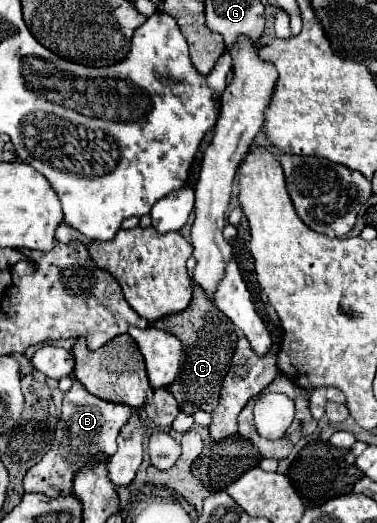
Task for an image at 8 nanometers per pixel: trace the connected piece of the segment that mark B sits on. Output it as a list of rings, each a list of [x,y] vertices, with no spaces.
[[[74,379],[68,393],[64,393],[62,403],[62,415],[56,425],[54,443],[52,449],[44,455],[40,463],[36,463],[24,479],[24,491],[38,491],[44,495],[66,495],[72,493],[72,479],[74,471],[82,467],[82,463],[88,463],[94,459],[98,451],[106,453],[108,457],[116,451],[116,437],[118,431],[126,425],[126,419],[130,417],[130,407],[122,403],[104,401],[92,393],[88,393],[80,381]]]

